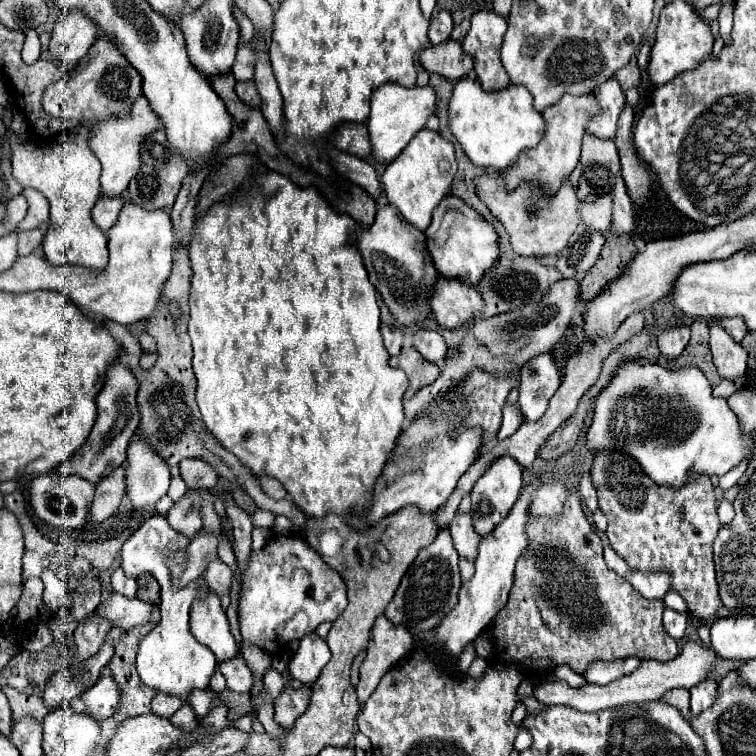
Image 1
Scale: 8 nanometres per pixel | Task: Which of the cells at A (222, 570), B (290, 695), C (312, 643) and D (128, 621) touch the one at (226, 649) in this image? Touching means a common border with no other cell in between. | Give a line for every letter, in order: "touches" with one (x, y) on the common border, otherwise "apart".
A: touches (213, 591)
B: apart
C: apart
D: apart

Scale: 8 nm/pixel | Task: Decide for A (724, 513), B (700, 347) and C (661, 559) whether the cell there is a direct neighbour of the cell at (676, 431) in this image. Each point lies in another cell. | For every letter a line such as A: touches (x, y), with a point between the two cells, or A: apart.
A: apart
B: touches (690, 366)
C: touches (648, 475)

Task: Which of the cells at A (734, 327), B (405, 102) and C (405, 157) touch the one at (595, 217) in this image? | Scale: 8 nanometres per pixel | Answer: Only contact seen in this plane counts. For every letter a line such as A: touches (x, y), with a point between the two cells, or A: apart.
A: apart
B: apart
C: apart

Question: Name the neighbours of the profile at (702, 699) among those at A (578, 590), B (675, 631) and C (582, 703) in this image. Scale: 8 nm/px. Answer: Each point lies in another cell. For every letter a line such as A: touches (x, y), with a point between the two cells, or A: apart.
A: apart
B: apart
C: touches (697, 682)

